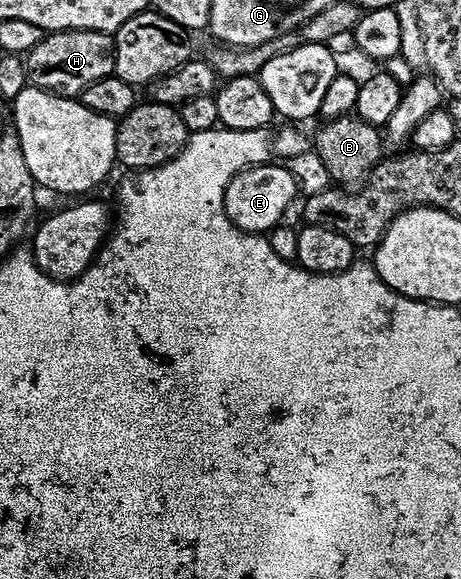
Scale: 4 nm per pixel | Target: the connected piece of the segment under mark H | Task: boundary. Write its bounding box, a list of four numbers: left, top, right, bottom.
[24,30,114,98]

